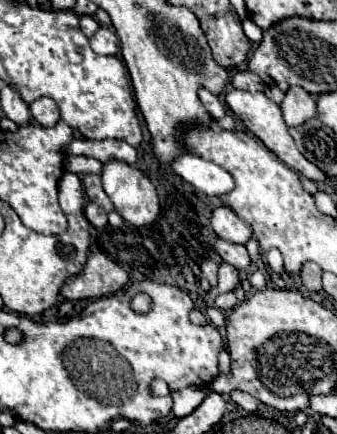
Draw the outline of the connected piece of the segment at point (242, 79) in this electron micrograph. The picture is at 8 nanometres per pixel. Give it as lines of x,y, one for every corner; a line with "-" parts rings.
239,71
233,79
231,79
231,85
235,89
245,89
245,91
263,91
265,89
265,83
255,75
255,73
247,73
247,71

